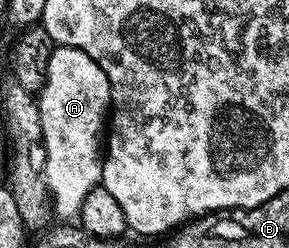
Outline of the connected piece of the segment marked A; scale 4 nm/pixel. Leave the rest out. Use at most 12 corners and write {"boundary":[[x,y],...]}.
{"boundary":[[52,50],[35,100],[52,212],[101,185],[109,80]]}

